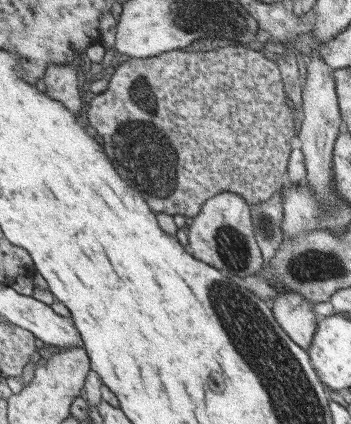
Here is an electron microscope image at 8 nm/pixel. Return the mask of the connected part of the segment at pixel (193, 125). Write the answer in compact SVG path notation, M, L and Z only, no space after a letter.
M227 45L219 47L217 50L184 52L181 49L169 50L159 54L148 56L147 58L130 58L123 63L117 63L113 73L106 74L109 82L107 89L91 97L89 108L85 112L85 118L89 123L89 128L101 136L103 142L103 152L109 158L111 166L119 174L119 178L133 188L143 200L151 202L151 210L166 215L181 215L193 218L200 210L205 199L220 193L221 190L242 195L242 198L249 204L257 204L271 197L277 189L281 189L281 176L287 168L287 156L293 148L287 146L287 140L295 134L293 128L293 114L289 106L285 104L285 94L283 94L283 79L276 64L268 59L261 51L261 48L254 45Z

